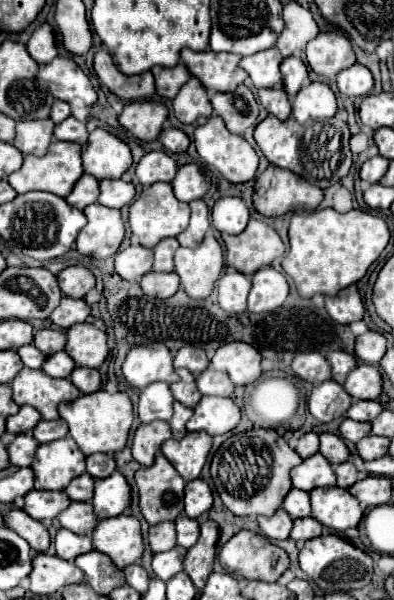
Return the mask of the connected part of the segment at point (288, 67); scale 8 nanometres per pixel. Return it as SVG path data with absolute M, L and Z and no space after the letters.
M299 56L285 58L281 62L281 74L283 74L285 92L289 94L289 100L293 100L297 96L299 88L303 86L303 82L307 80L307 66Z

